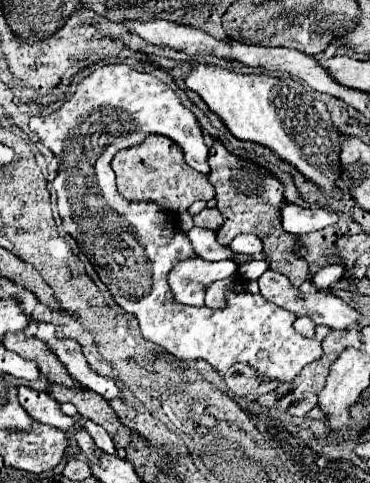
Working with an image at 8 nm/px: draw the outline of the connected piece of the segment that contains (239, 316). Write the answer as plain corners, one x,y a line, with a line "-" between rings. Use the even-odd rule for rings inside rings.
99,65
91,75
79,81
75,93
59,111
49,117
31,117
29,129
79,131
79,135
67,143
67,155
59,159
59,175
53,181
63,229
79,243
87,259
91,259
91,265
117,305
137,317
145,339
163,345
177,359
205,359
221,373
243,361
279,381
293,379
307,363
323,355
321,339
331,331
329,327
317,325
313,339
299,335
293,329
297,317
261,295
245,293
245,281
237,273
213,281
207,287
207,305
211,309
187,307
171,299
173,295
167,283
169,271
179,261
197,257
197,253
189,237
179,229
175,213
153,201
141,203
121,197
111,169
115,153
125,149
125,145
139,145
147,135
165,135
181,147
189,167
203,171
203,175
209,173
209,149
203,141
201,125
163,81
139,73
131,65
-
227,293
243,295
231,295
227,307
-
215,307
225,309
217,311

